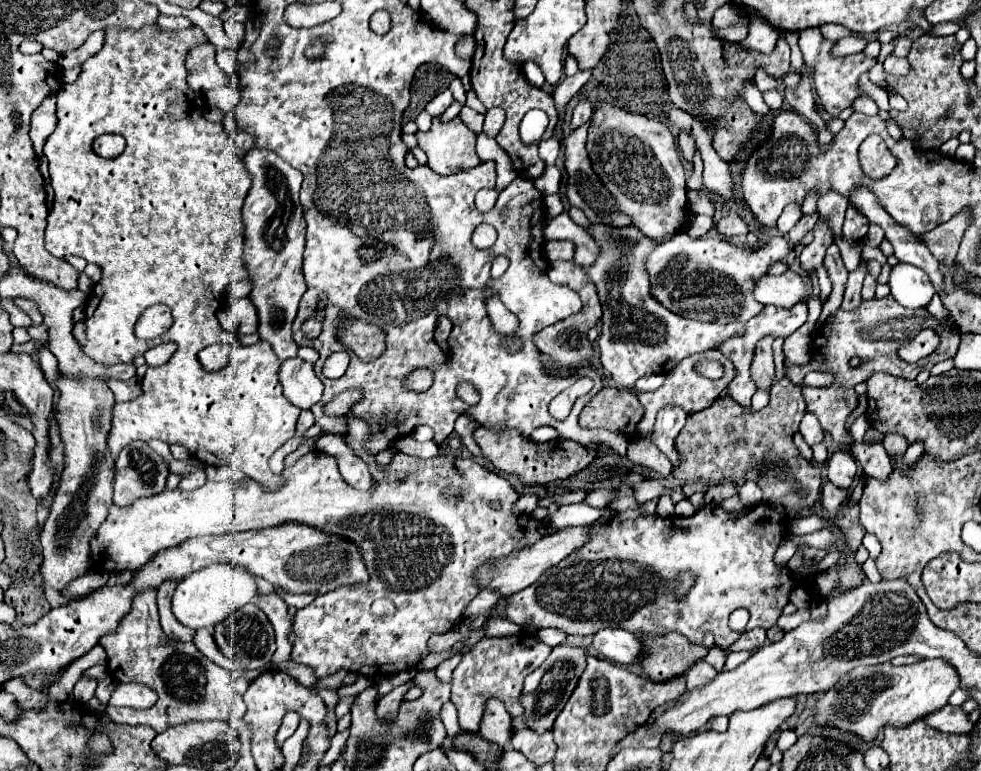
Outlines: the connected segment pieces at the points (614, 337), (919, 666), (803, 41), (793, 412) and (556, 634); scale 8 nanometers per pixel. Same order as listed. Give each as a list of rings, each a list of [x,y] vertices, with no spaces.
[[[596,224],[592,230],[592,236],[600,246],[600,256],[586,272],[598,288],[604,312],[600,320],[602,334],[598,338],[600,362],[618,386],[632,388],[634,382],[646,374],[670,372],[670,368],[674,368],[680,360],[696,352],[720,348],[722,340],[728,340],[730,336],[742,336],[744,322],[718,324],[682,318],[660,306],[650,296],[650,282],[644,270],[644,260],[658,246],[658,242],[650,240],[632,226],[612,228]]]
[[[924,658],[908,666],[892,666],[890,662],[886,662],[854,668],[854,672],[840,676],[838,684],[816,700],[814,726],[834,726],[858,736],[868,744],[876,740],[878,732],[886,726],[904,728],[906,724],[912,724],[926,718],[926,714],[936,712],[938,708],[948,704],[948,698],[958,688],[958,684],[960,680],[954,666],[936,658]]]
[[[810,28],[810,30],[802,30],[800,32],[800,50],[804,54],[804,64],[806,70],[812,74],[814,80],[814,92],[820,100],[820,104],[824,106],[826,114],[830,116],[838,116],[844,108],[850,108],[854,104],[856,98],[866,96],[862,92],[862,88],[858,86],[858,80],[864,72],[868,72],[878,58],[868,58],[866,54],[850,54],[850,56],[834,56],[832,54],[832,46],[834,42],[826,40],[818,28]]]
[[[784,376],[770,390],[770,404],[758,412],[742,408],[728,396],[720,396],[710,408],[688,414],[686,426],[674,440],[674,448],[680,454],[680,466],[672,468],[672,474],[684,482],[702,478],[710,484],[730,480],[742,486],[752,480],[762,488],[764,502],[778,508],[786,520],[796,518],[804,508],[814,510],[816,502],[820,502],[820,468],[814,462],[804,460],[792,442],[806,412],[800,390],[802,388],[794,386]]]
[[[546,628],[546,630],[538,630],[536,632],[536,638],[540,638],[544,644],[548,644],[550,648],[554,648],[554,646],[558,646],[558,644],[562,644],[564,640],[566,640],[566,632],[562,632],[562,630],[556,630],[556,628]]]

